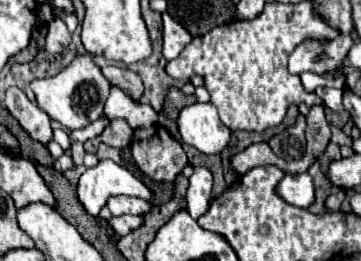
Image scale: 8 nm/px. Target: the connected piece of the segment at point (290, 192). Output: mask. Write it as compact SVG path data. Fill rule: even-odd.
M307 172L297 174L297 176L285 174L285 178L283 178L283 182L279 182L277 190L285 202L289 202L297 208L309 208L315 202L315 184Z

